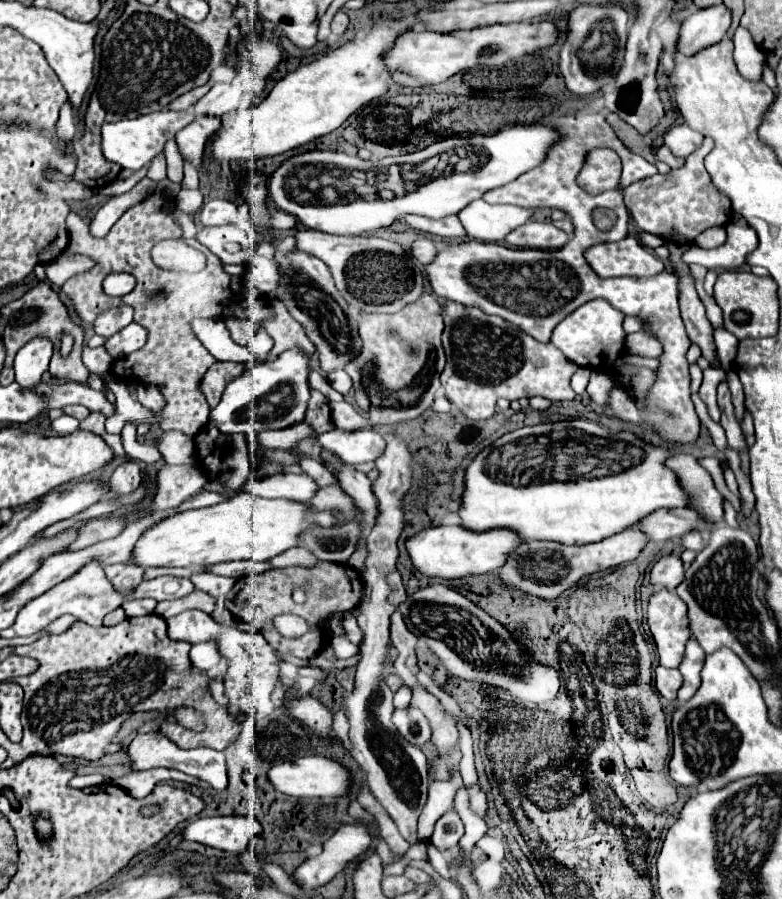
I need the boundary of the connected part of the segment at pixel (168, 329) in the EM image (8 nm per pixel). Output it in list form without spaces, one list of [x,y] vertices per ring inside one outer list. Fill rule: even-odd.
[[[151,194],[147,200],[127,210],[113,224],[109,234],[101,240],[93,238],[89,234],[89,224],[71,212],[67,216],[67,230],[69,230],[67,254],[87,256],[95,262],[95,266],[85,274],[71,276],[61,290],[63,294],[67,294],[77,316],[83,322],[93,322],[97,312],[111,306],[129,304],[135,308],[135,322],[139,322],[149,330],[149,342],[141,350],[115,362],[113,374],[117,372],[115,374],[117,378],[125,376],[129,378],[131,374],[137,374],[143,382],[159,386],[167,398],[167,406],[161,412],[163,416],[161,430],[179,430],[187,436],[193,436],[197,434],[197,430],[205,426],[209,412],[207,400],[197,386],[201,382],[203,372],[207,372],[207,368],[215,362],[215,358],[205,350],[205,346],[193,334],[189,326],[191,318],[241,316],[253,320],[255,324],[261,324],[267,312],[265,312],[265,300],[261,300],[261,294],[255,288],[231,288],[231,286],[243,286],[243,278],[225,274],[221,260],[213,252],[209,252],[203,244],[199,244],[195,238],[187,240],[187,244],[195,246],[207,256],[207,268],[195,274],[185,274],[185,272],[165,272],[153,264],[151,248],[159,240],[183,238],[179,224],[167,214],[161,214],[165,204],[167,200],[163,194]],[[109,272],[131,272],[137,280],[137,288],[121,298],[111,298],[103,294],[101,282]]]

